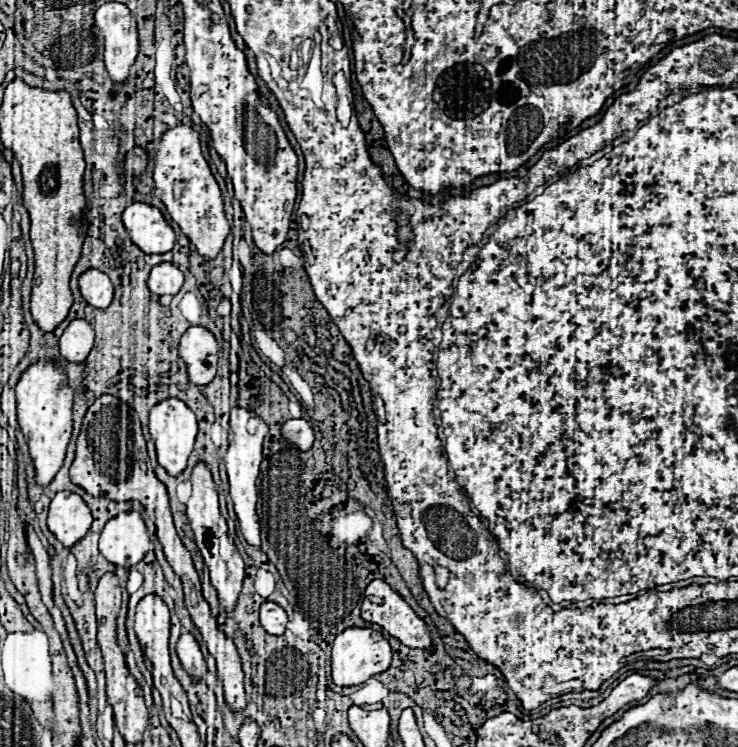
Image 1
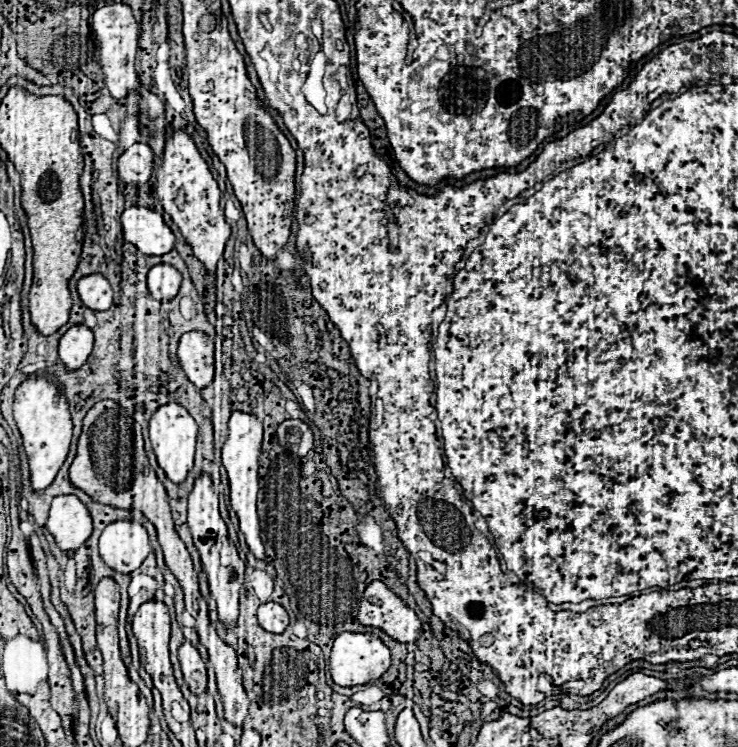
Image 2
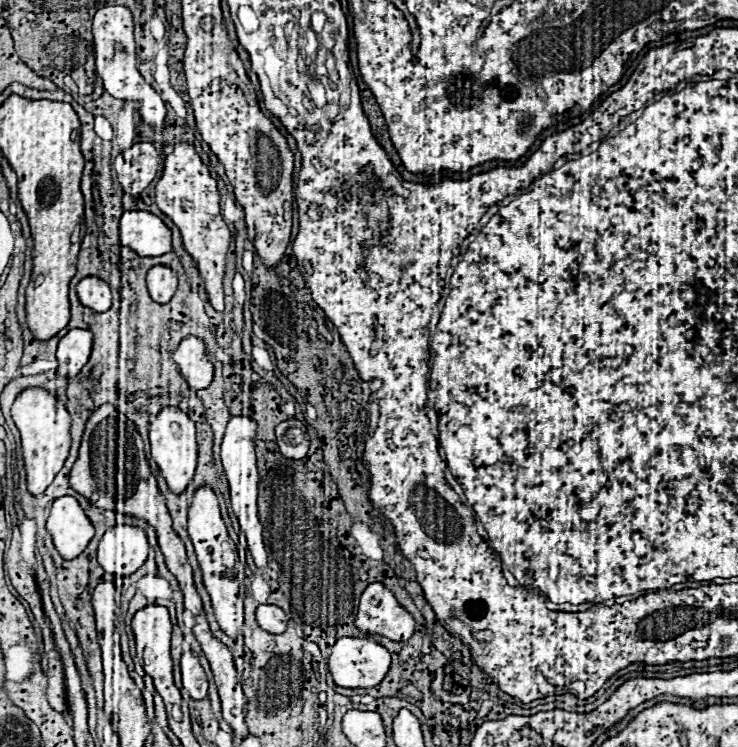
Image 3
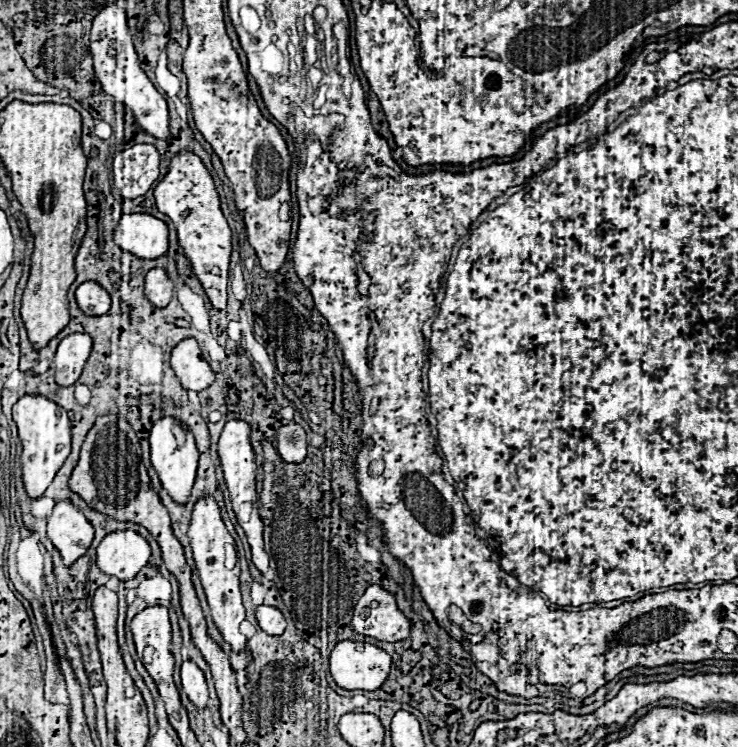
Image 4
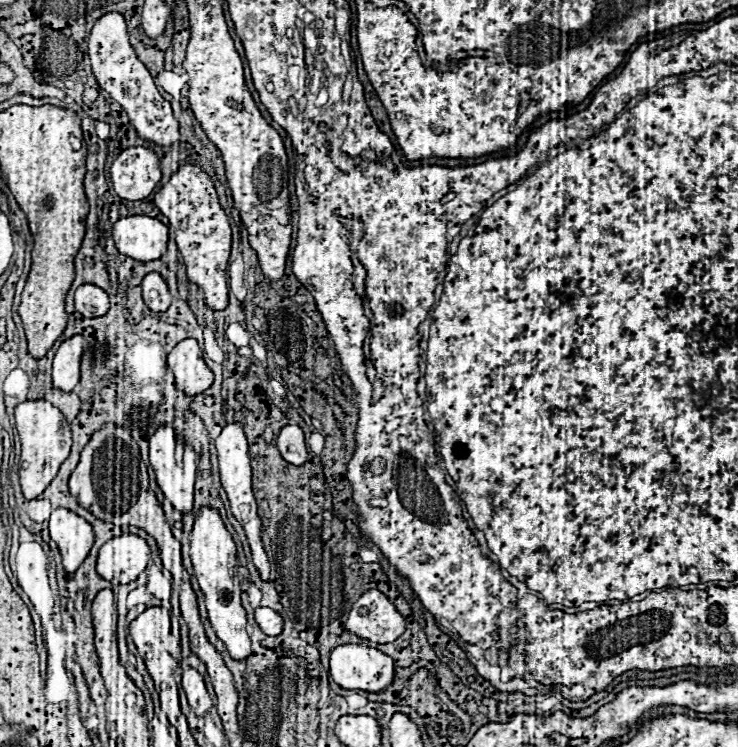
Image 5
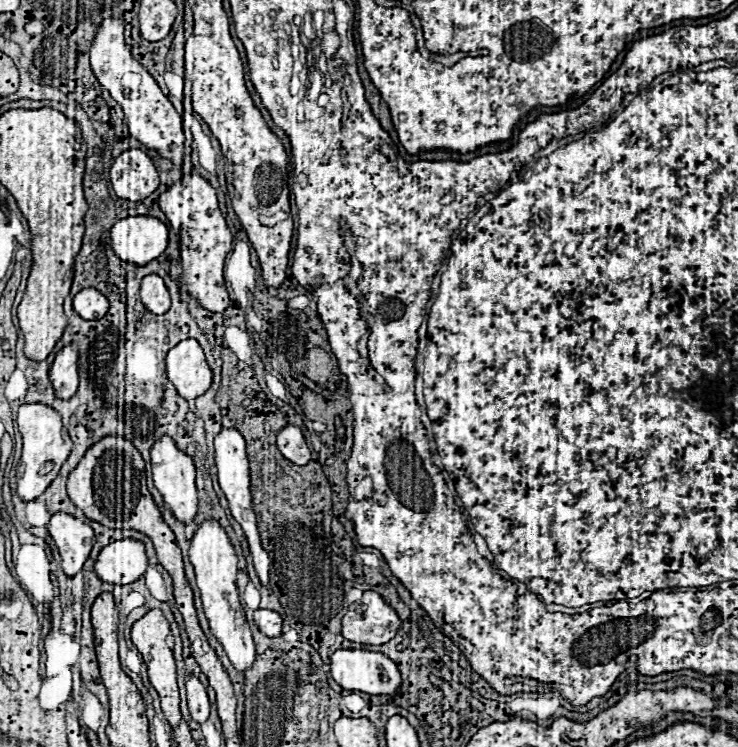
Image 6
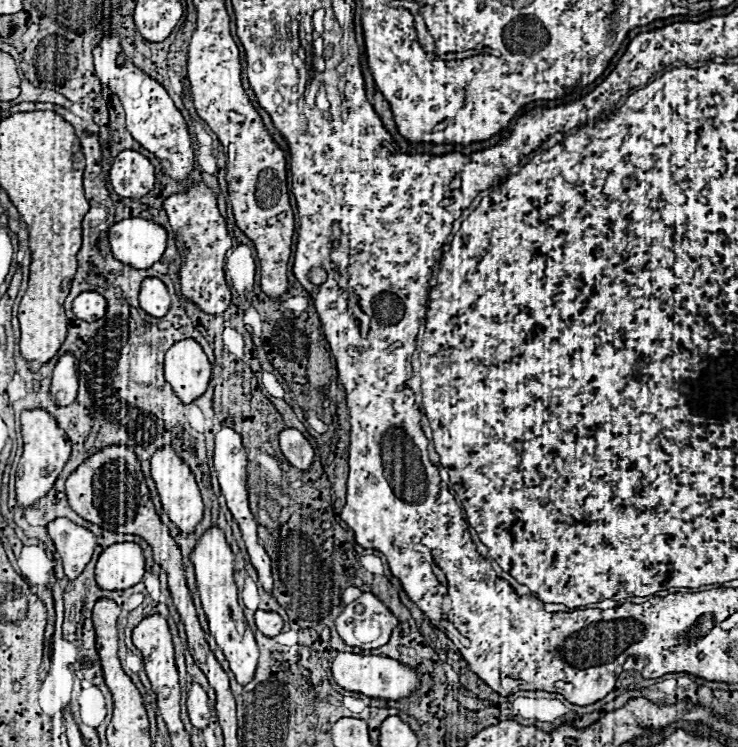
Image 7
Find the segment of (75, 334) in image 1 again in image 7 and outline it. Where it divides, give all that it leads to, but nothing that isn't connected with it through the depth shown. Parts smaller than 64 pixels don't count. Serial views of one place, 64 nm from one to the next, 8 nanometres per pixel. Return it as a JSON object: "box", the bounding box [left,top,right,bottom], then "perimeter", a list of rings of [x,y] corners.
{"box":[52,352,78,406],"perimeter":[[[70,352],[58,358],[58,364],[52,372],[52,396],[58,406],[72,404],[78,390],[78,378],[74,368],[74,356]]]}

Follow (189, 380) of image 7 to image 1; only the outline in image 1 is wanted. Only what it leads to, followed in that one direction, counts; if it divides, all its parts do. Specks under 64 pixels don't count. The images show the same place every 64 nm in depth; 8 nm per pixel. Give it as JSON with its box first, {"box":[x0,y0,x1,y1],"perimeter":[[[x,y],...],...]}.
{"box":[180,328,218,386],"perimeter":[[[188,328],[180,340],[180,356],[186,362],[190,380],[194,384],[206,386],[214,380],[218,368],[218,344],[208,328]]]}

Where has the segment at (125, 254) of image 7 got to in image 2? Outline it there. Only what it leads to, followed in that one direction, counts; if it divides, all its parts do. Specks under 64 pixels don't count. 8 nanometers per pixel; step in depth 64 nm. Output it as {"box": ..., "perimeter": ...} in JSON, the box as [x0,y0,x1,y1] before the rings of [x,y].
{"box":[122,206,174,256],"perimeter":[[[130,206],[130,208],[126,208],[124,214],[122,214],[122,230],[124,230],[124,238],[130,244],[134,244],[140,252],[144,252],[146,256],[162,256],[162,254],[168,254],[174,248],[174,234],[164,224],[162,214],[146,208],[146,206]]]}

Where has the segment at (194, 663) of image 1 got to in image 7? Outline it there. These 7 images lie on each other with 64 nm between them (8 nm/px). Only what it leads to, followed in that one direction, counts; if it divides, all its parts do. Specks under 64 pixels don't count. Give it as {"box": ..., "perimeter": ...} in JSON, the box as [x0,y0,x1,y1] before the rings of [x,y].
{"box":[188,682,210,730],"perimeter":[[[190,682],[190,686],[188,686],[188,716],[190,716],[190,722],[194,724],[194,728],[202,730],[208,726],[208,718],[210,718],[208,696],[202,690],[202,686],[196,682]]]}

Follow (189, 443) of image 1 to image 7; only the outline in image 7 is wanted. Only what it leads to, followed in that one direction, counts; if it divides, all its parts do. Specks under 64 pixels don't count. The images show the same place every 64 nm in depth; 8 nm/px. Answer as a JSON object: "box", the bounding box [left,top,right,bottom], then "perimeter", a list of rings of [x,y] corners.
{"box":[152,446,204,532],"perimeter":[[[162,446],[152,454],[152,478],[156,482],[160,500],[164,510],[168,512],[170,520],[182,530],[182,532],[192,532],[196,528],[196,524],[202,520],[202,512],[204,512],[204,504],[194,480],[194,474],[190,470],[190,466],[170,448],[170,446]]]}

